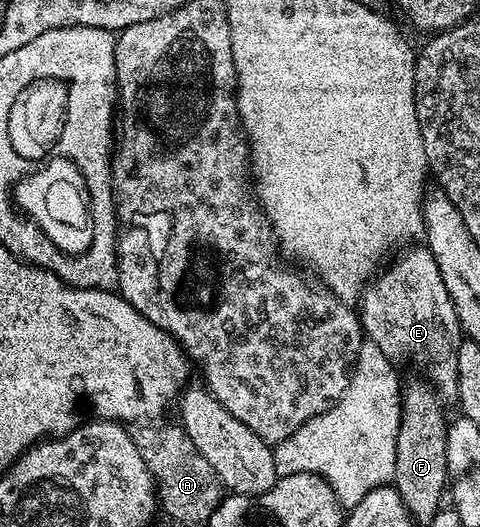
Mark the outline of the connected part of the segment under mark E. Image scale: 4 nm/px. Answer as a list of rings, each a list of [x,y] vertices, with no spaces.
[[[408,247],[403,252],[389,269],[381,268],[365,284],[358,302],[360,328],[367,340],[382,347],[382,355],[389,357],[393,363],[408,360],[410,364],[417,365],[421,369],[417,370],[441,398],[455,399],[458,395],[458,347],[462,340],[462,330],[456,308],[450,299],[450,291],[446,291],[446,283],[442,283],[442,271],[438,271],[438,263],[434,263],[434,255],[427,247]]]

